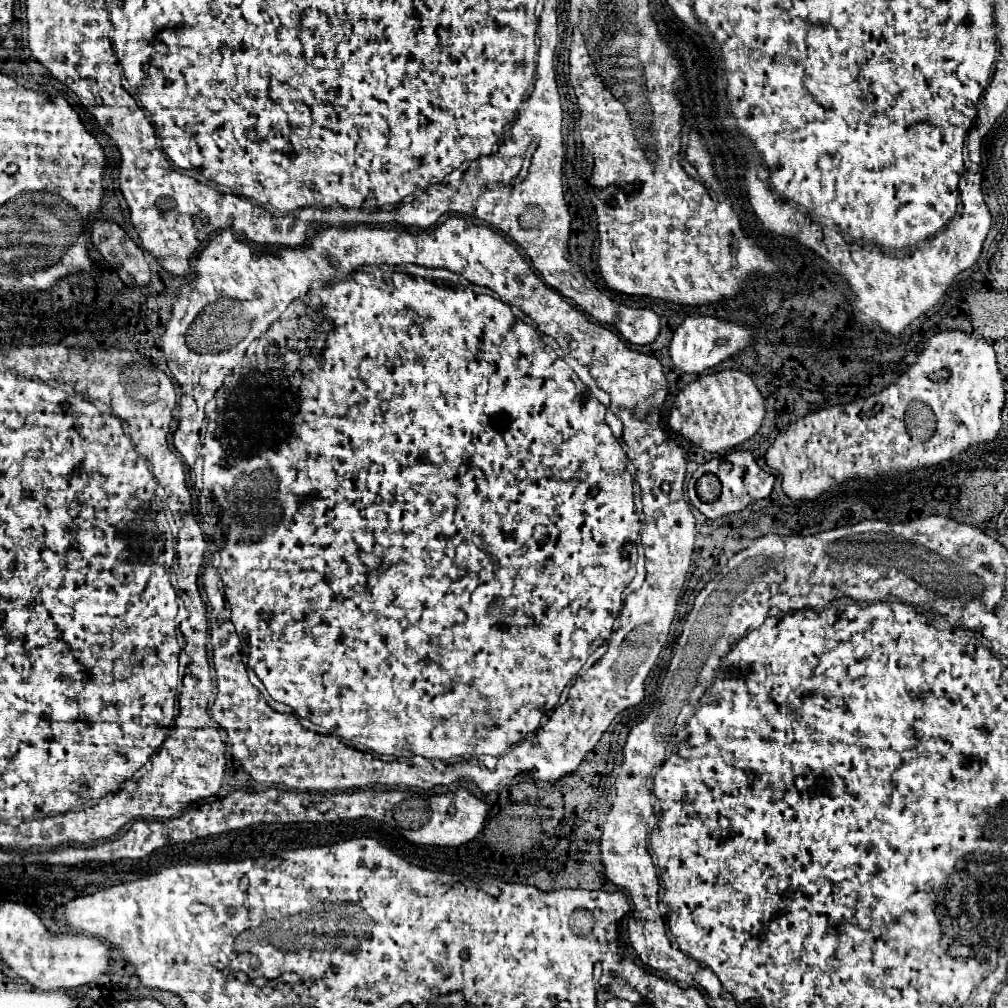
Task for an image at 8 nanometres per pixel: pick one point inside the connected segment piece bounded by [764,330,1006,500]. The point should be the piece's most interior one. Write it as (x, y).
(951, 400)

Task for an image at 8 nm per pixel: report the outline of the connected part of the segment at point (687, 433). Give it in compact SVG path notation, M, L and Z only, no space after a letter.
M722 370L700 376L678 396L670 412L670 428L712 454L750 440L764 420L764 398L754 380L740 370Z

